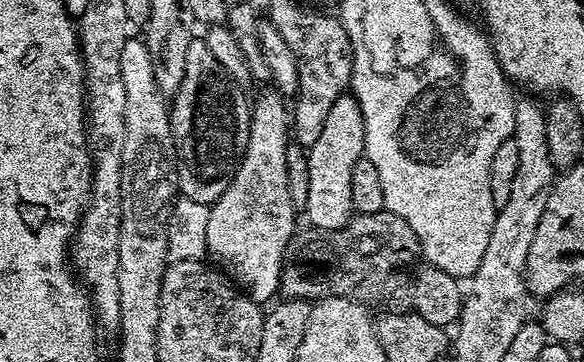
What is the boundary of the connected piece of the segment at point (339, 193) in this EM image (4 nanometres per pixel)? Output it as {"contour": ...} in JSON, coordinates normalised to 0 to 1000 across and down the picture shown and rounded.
{"contour":[[[601,260],[579,268],[558,320],[557,354],[539,401],[527,412],[529,541],[519,575],[538,633],[575,635],[604,597],[599,489],[604,486],[604,456],[623,428],[622,414],[623,323],[615,279]]]}

